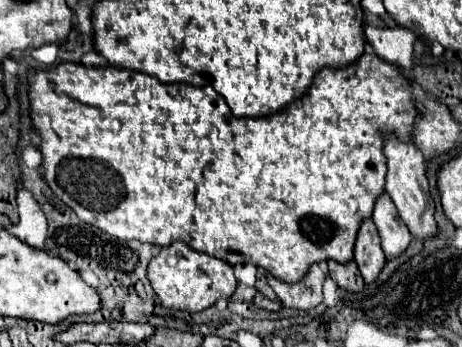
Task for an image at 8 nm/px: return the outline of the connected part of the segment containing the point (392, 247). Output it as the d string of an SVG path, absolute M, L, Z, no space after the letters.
M384 192L376 198L376 206L372 212L372 222L376 224L380 238L382 238L382 250L386 254L386 258L394 258L398 254L402 254L412 236L408 232L408 226L402 222L402 218L398 216L398 210L394 206L394 202L390 200L390 196Z

